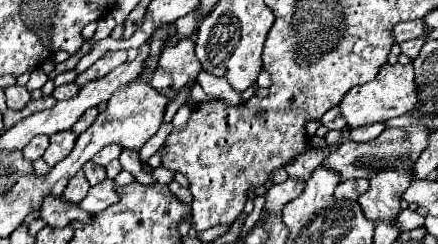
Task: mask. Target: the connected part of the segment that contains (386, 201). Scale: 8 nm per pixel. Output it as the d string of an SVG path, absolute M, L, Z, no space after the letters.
M381 170L381 174L375 174L369 182L369 190L357 200L365 218L371 222L381 220L393 224L401 212L400 198L409 186L409 172Z

